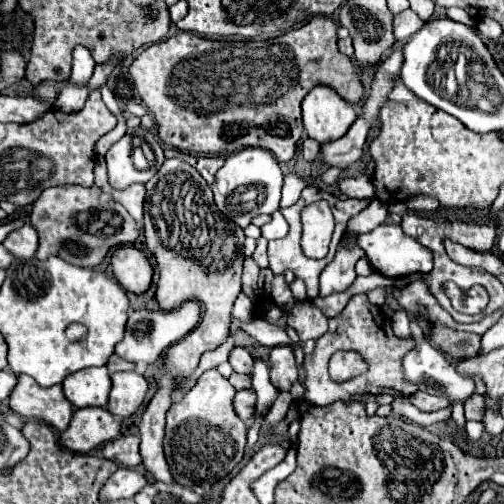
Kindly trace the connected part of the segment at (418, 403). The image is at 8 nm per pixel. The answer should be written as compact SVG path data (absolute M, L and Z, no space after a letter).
M413 393L409 401L421 411L439 411L439 409L449 407L449 401L445 397L433 397L433 395L423 395L423 393Z

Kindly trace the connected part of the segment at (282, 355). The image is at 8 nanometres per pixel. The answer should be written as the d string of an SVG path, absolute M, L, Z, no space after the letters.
M290 345L275 347L271 351L269 361L271 361L271 369L269 369L271 383L279 391L289 391L291 385L297 381L297 363L293 357L293 349Z

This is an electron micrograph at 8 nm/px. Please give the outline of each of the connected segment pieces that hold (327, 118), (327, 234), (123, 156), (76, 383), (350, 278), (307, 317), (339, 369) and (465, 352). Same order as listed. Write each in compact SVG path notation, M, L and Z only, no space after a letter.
M325 85L315 87L303 99L303 127L319 143L343 137L355 119L355 109Z
M317 201L301 211L303 223L303 253L311 259L323 259L329 251L329 241L333 233L333 215L327 201Z
M125 135L115 145L111 145L111 149L105 155L109 183L115 189L125 189L133 183L147 183L155 175L155 169L137 171L133 167L131 153L133 153L133 139L131 139L131 135Z
M91 367L81 369L79 373L71 373L63 381L65 397L77 407L105 407L111 391L111 379L107 367Z
M347 235L347 237L351 241L351 245L347 247L345 243L341 243L335 259L321 273L319 297L329 297L331 293L345 291L357 277L355 275L355 263L359 257L363 257L363 249L357 247L355 235Z
M297 301L287 319L287 325L297 329L301 341L319 339L327 331L327 323L329 319L323 317L323 313L319 313L309 301Z
M337 351L329 361L329 375L337 382L349 380L368 370L367 361L357 351Z
M433 325L431 335L433 335L433 343L439 345L453 359L469 357L469 353L473 353L473 349L479 349L479 345L481 345L479 335L461 333L461 331L453 331L453 329L447 329L447 327Z

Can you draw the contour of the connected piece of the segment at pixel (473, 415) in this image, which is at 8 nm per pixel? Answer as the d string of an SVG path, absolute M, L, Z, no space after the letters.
M473 393L467 401L465 401L465 419L481 419L483 417L483 409L485 409L485 401L479 393Z

